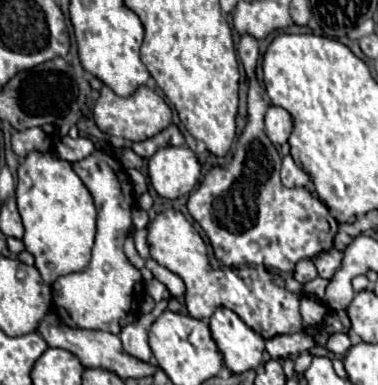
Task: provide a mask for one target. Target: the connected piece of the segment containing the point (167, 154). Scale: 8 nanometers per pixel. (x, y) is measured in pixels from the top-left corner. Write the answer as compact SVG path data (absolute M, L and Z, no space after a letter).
M165 147L149 159L153 189L165 199L189 195L201 175L201 163L189 147Z

